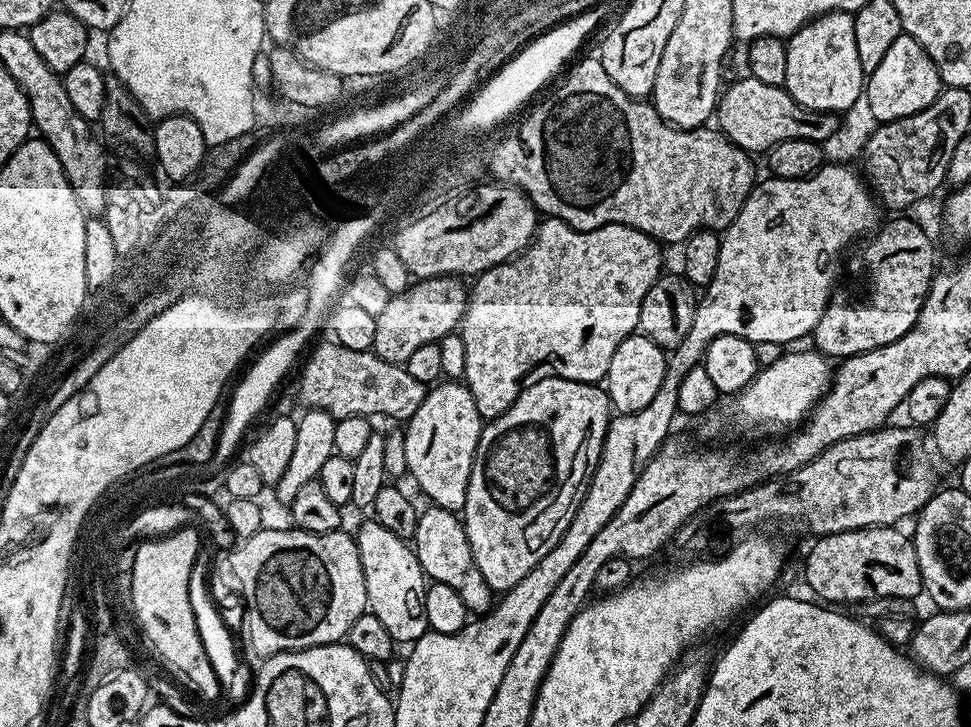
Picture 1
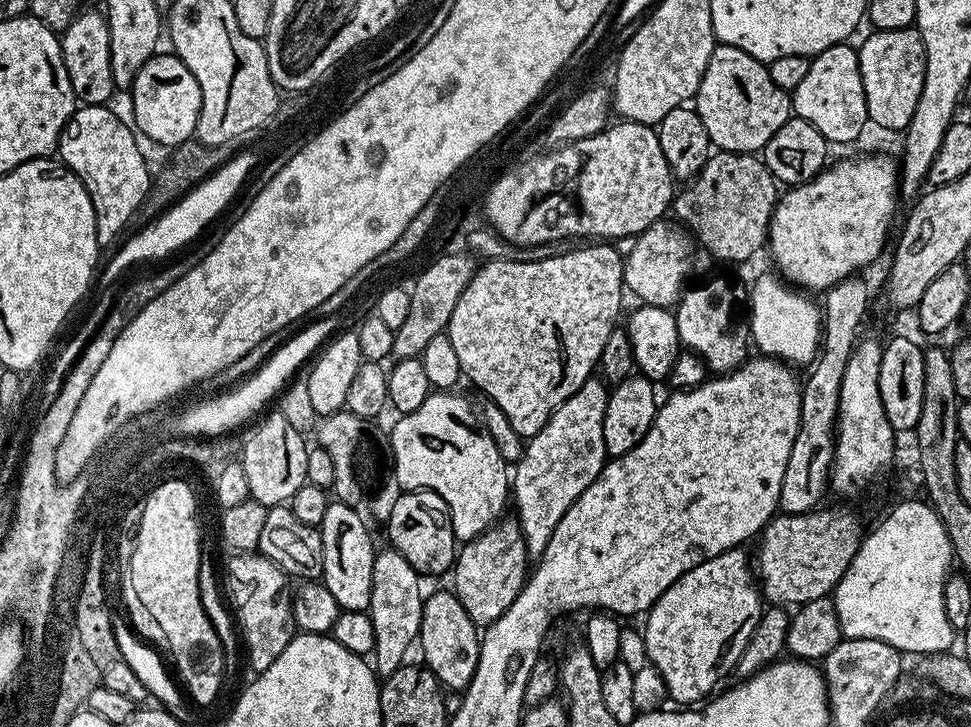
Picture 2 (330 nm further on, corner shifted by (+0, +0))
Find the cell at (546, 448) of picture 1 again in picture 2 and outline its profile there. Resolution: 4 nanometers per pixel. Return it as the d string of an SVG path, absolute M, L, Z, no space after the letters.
M515 518L497 520L457 551L454 591L462 606L466 606L466 614L470 614L477 626L493 624L506 614L510 602L514 602L524 589L524 581L530 572L529 564L523 530L520 529L520 521Z

